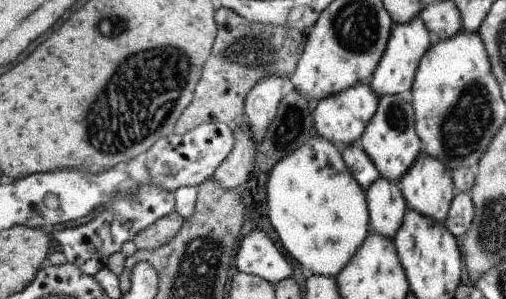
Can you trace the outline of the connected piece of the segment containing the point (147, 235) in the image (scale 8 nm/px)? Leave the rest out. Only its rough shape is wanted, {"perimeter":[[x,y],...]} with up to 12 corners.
{"perimeter":[[173,210],[134,239],[153,251],[179,233],[185,218]]}

